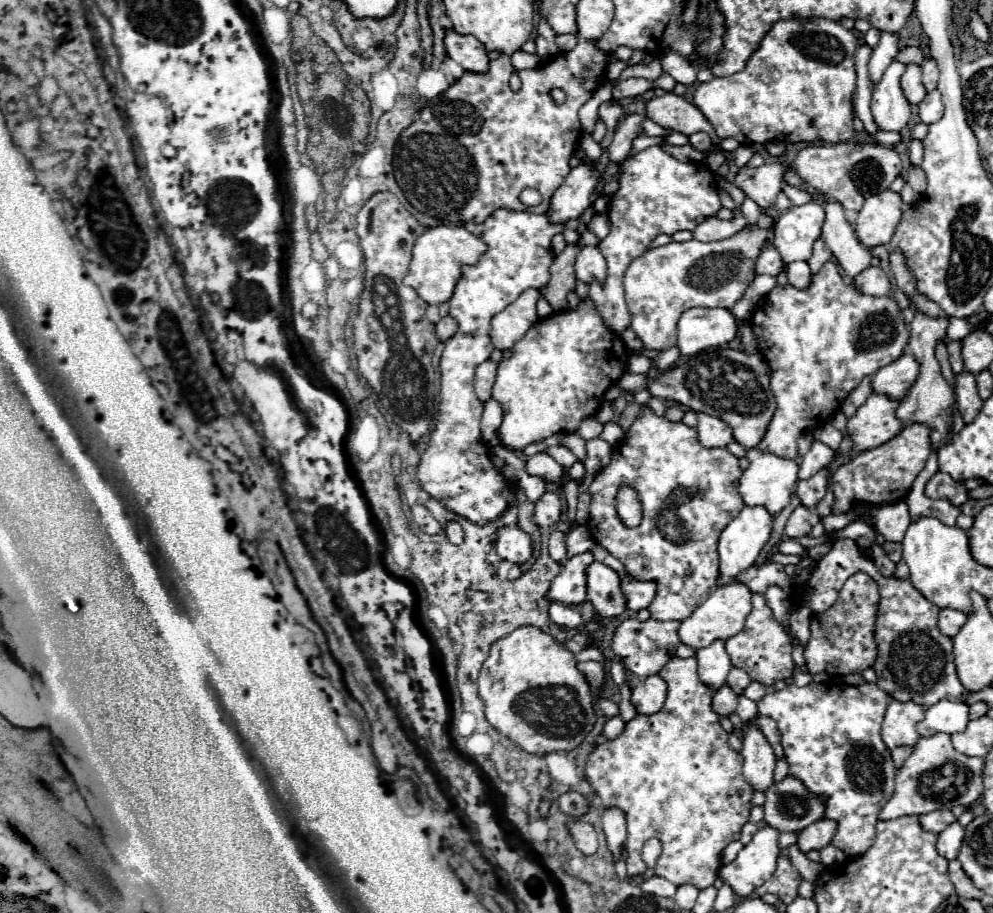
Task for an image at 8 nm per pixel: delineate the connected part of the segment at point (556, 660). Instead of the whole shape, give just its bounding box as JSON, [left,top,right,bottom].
[478,627,594,755]

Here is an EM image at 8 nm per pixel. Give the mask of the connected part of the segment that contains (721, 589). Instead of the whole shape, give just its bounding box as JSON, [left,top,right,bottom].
[678,581,752,649]

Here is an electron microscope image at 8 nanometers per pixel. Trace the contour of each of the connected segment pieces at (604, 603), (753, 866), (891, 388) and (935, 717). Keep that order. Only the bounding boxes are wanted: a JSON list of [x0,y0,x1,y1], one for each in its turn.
[[586,561,626,617],[718,827,780,897],[872,349,918,401],[918,701,968,737]]

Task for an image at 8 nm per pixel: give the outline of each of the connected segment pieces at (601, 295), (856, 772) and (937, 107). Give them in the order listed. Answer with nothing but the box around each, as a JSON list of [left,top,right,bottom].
[[590,147,720,335],[758,683,896,857],[918,89,944,125]]

